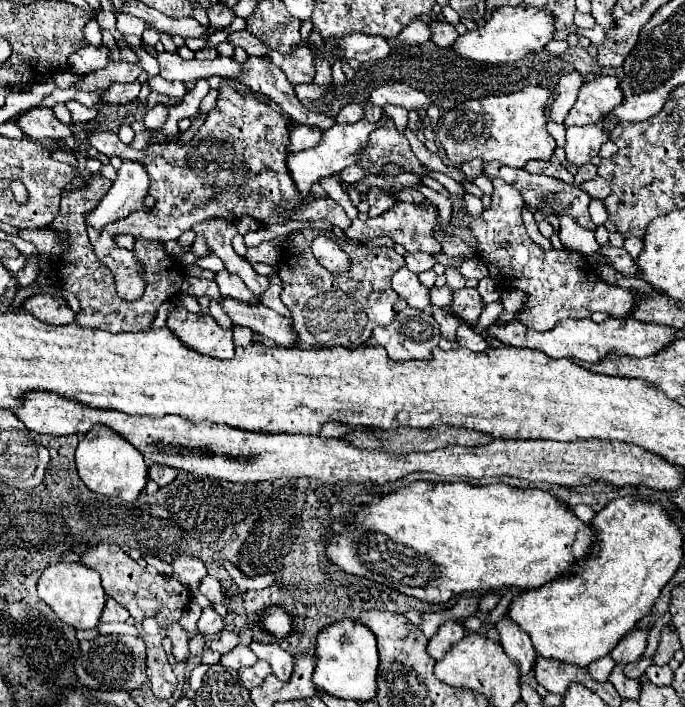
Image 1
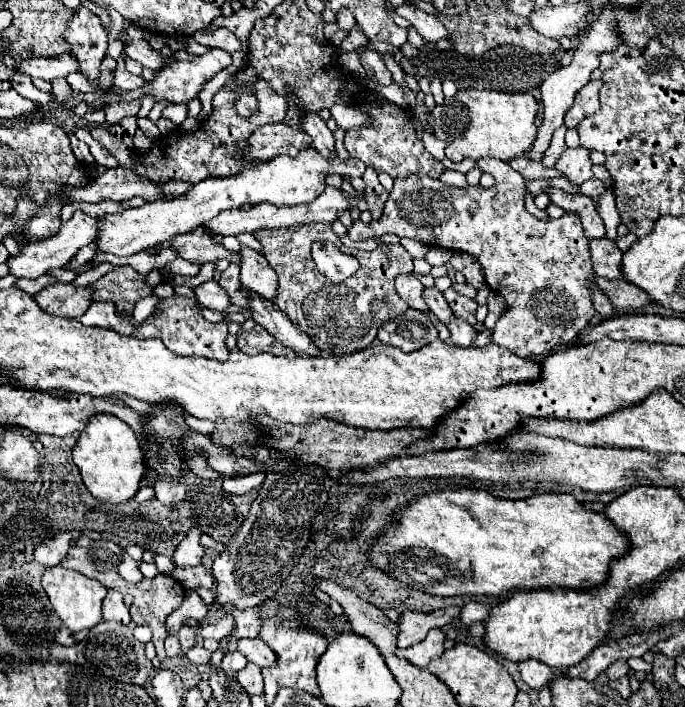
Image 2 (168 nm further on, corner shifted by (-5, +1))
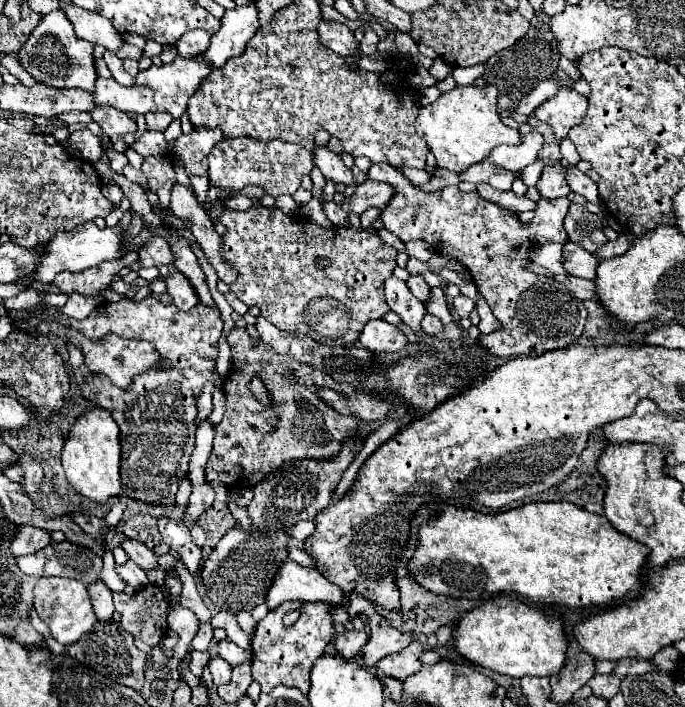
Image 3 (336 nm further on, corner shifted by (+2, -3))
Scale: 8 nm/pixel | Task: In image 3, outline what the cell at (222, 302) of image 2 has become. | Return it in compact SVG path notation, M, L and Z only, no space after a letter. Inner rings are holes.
M174 273L174 275L164 277L164 283L166 283L168 295L172 297L172 301L178 309L190 311L198 303L198 297L192 291L192 285L188 283L188 279L182 273Z

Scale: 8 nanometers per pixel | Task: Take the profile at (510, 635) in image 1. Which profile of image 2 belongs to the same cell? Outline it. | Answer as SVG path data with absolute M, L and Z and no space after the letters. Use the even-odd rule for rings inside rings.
M527 659L527 661L519 661L519 671L521 671L521 679L531 687L531 689L541 689L545 687L551 679L553 679L553 669L547 667L545 663L539 663L537 659Z

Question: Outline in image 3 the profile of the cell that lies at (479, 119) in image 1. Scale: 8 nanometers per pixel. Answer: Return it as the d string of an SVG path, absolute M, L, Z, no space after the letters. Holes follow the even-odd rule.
M474 85L468 87L456 87L448 93L444 93L438 101L432 105L426 105L420 109L418 119L414 123L416 133L430 145L430 151L434 153L438 167L462 173L470 165L484 161L494 147L498 145L518 145L520 133L516 129L506 127L500 121L498 115L498 87L488 85L484 89L478 89Z

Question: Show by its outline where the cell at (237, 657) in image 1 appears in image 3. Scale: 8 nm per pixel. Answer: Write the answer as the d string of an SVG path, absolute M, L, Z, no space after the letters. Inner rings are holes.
M214 655L214 657L210 659L208 669L210 669L210 675L212 675L212 679L214 679L214 685L216 685L216 687L218 687L218 685L226 685L226 683L230 681L232 667L230 667L224 659L220 659L218 655Z

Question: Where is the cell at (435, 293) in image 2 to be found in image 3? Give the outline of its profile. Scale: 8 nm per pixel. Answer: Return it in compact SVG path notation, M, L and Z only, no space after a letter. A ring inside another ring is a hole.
M410 275L408 281L406 281L406 285L408 285L408 289L410 289L422 303L426 303L428 293L430 293L430 287L428 287L428 283L424 281L422 275Z

